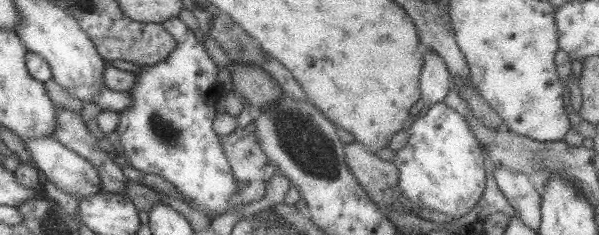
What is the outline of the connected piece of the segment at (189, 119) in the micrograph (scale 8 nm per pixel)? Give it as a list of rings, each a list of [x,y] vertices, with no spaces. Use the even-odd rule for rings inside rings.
[[[178,17],[164,20],[162,27],[175,39],[175,50],[161,62],[153,65],[141,65],[139,72],[135,72],[135,82],[128,91],[131,106],[127,110],[118,112],[119,121],[114,132],[117,133],[118,143],[123,156],[127,158],[129,167],[141,173],[155,174],[173,185],[182,200],[187,203],[192,200],[196,210],[210,210],[221,215],[230,211],[230,196],[238,192],[233,174],[229,170],[221,146],[220,136],[213,132],[213,118],[216,116],[214,108],[216,100],[223,94],[223,87],[217,83],[218,68],[209,58],[204,45],[195,38]]]

